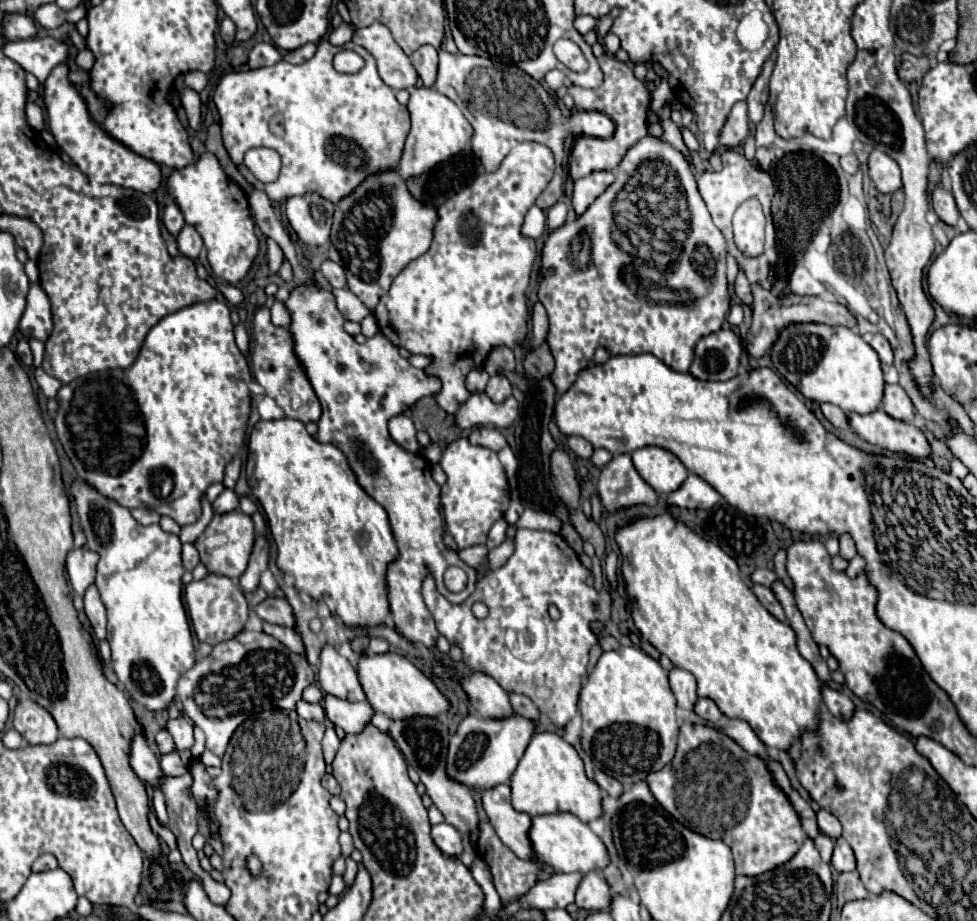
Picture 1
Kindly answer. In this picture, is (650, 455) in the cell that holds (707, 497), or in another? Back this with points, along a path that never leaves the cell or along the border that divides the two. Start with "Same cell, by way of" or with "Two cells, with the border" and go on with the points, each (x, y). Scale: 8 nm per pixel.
Two cells, with the border (665, 495), (677, 490), (677, 488), (679, 488), (679, 486), (681, 486), (681, 484), (683, 484), (683, 482), (687, 479), (687, 476), (690, 473)

